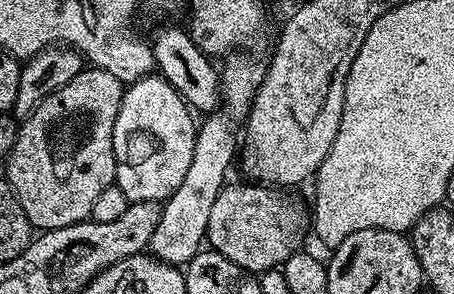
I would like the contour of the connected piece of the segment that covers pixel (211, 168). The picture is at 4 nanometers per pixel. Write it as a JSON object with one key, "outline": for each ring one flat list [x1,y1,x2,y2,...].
{"outline":[[234,53,220,69,220,105,208,113,196,131,193,159,181,186,163,204,161,218,148,244,150,253,156,259,175,267,185,266,204,245,208,230,210,211,217,200,217,194,228,181,227,172,239,150,237,132,246,123,256,90,260,88,266,72,266,63,245,54]]}

